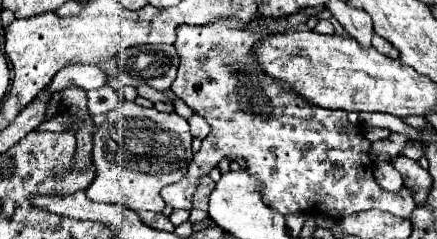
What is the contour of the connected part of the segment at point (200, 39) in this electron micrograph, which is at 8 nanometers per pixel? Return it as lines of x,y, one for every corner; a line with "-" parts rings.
260,18
248,22
244,28
238,28
238,22
214,22
210,26
178,26
174,46
180,56
180,66
178,76
172,84
172,92
182,98
194,112
204,116
212,130
202,140
202,148
194,154
188,166
188,174
178,184
170,184
162,190
166,206
190,210
198,178
208,174
214,166
218,166
224,156
228,156
230,160
244,158
248,162
248,172
258,178
258,182
262,182
262,200
284,216
304,212
312,212
314,216
318,216
328,212
328,218
342,220
354,212
378,208
384,212
392,212
394,216
408,218
416,208
412,192
408,190
408,196
396,196
376,184
372,168
366,168
364,164
364,160
372,160
368,156
371,142
362,135
360,126
354,126
348,120
348,114
342,114
342,110
322,110
322,106
306,106
306,102
302,102
298,94
282,90
282,86
272,82
272,78
266,78
266,74
258,70
258,58
254,58
252,46
262,38
268,38
270,34
272,32
268,24

